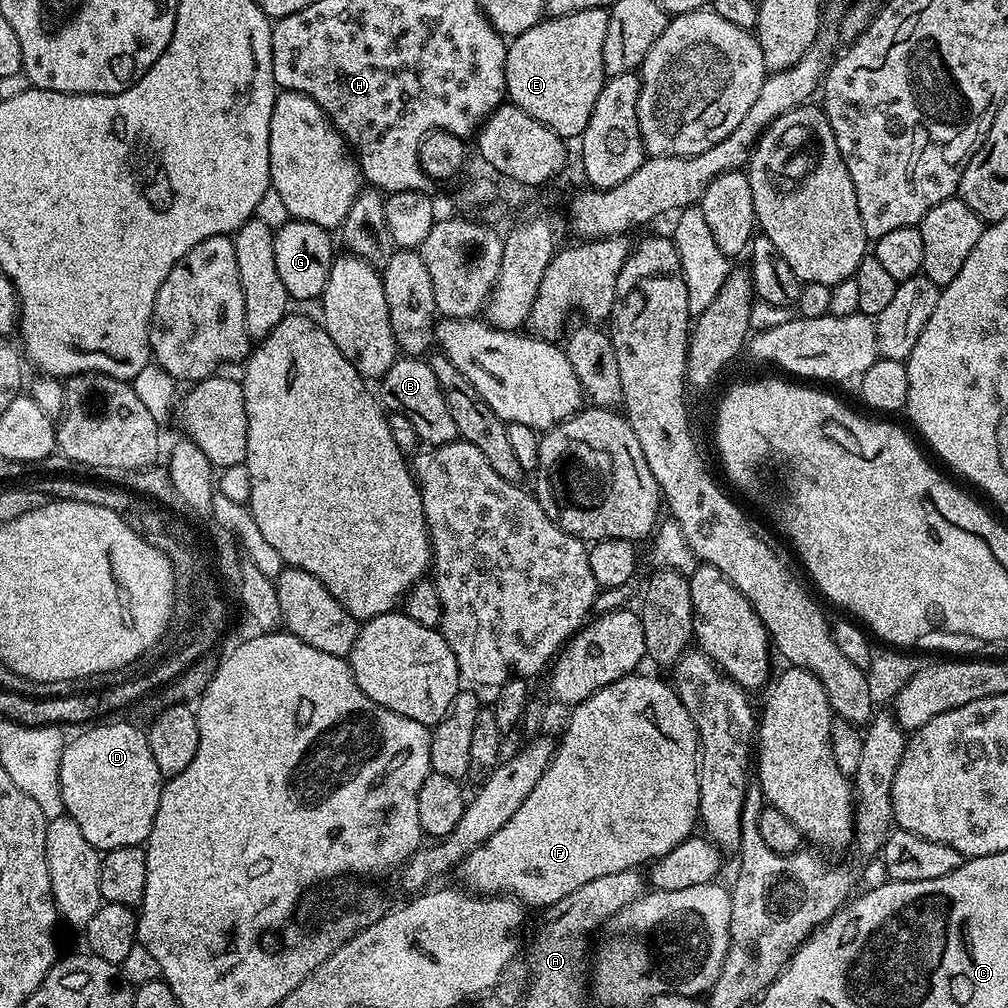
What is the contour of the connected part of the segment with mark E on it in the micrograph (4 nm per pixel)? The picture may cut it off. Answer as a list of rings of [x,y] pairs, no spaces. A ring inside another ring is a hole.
[[[595,8],[575,12],[569,16],[541,19],[533,28],[515,37],[508,44],[504,67],[508,87],[507,99],[521,108],[530,118],[542,122],[551,132],[556,132],[560,137],[583,137],[586,126],[590,122],[590,114],[594,110],[594,102],[598,102],[598,94],[606,79],[602,62],[602,42],[606,38],[607,25],[607,11]]]

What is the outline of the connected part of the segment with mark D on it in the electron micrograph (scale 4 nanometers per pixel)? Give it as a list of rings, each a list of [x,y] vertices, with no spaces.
[[[100,722],[95,726],[85,727],[83,731],[81,731],[84,733],[82,733],[77,740],[69,739],[64,749],[64,753],[62,754],[60,766],[61,796],[62,802],[64,803],[64,811],[71,820],[78,822],[78,830],[82,830],[86,842],[90,842],[90,846],[94,846],[101,853],[109,852],[115,848],[121,848],[122,846],[140,846],[147,841],[150,830],[154,826],[154,814],[158,814],[158,802],[160,801],[160,790],[162,787],[162,777],[158,770],[158,762],[154,762],[154,754],[150,754],[147,735],[145,735],[141,729],[139,732],[132,724],[104,723],[108,722]]]

